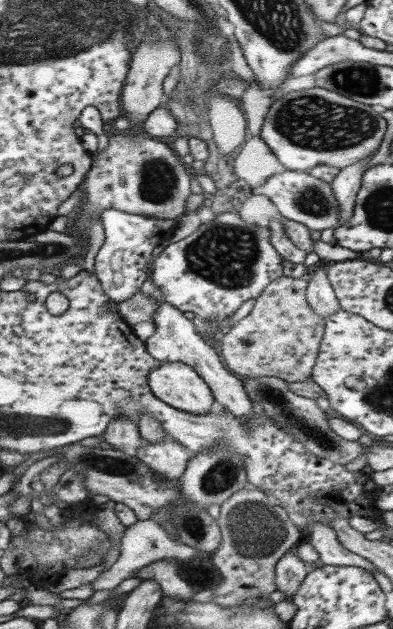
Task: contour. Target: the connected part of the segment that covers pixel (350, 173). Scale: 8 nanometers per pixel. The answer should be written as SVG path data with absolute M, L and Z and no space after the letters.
M367 157L348 167L343 167L329 183L338 204L339 218L336 226L346 223L349 216L352 215L355 195L361 182L361 175L364 173L362 167L364 167L364 163L368 163L370 158Z

